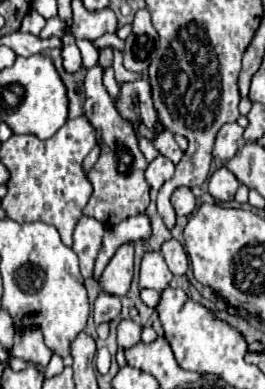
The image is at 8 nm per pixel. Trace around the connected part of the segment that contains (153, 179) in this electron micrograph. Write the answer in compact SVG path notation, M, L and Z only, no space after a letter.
M158 156L148 164L146 170L146 180L154 190L160 190L166 180L174 176L174 164L166 156Z

